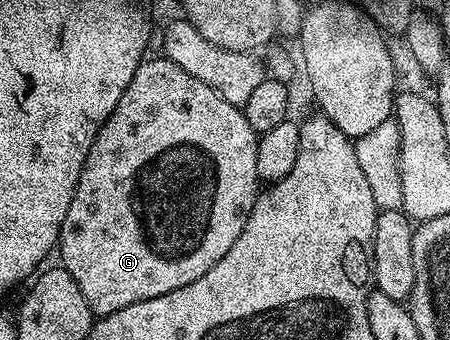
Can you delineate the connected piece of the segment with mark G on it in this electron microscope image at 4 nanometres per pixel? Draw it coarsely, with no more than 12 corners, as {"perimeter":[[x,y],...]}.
{"perimeter":[[148,57],[75,176],[59,262],[103,317],[198,281],[257,131]]}

